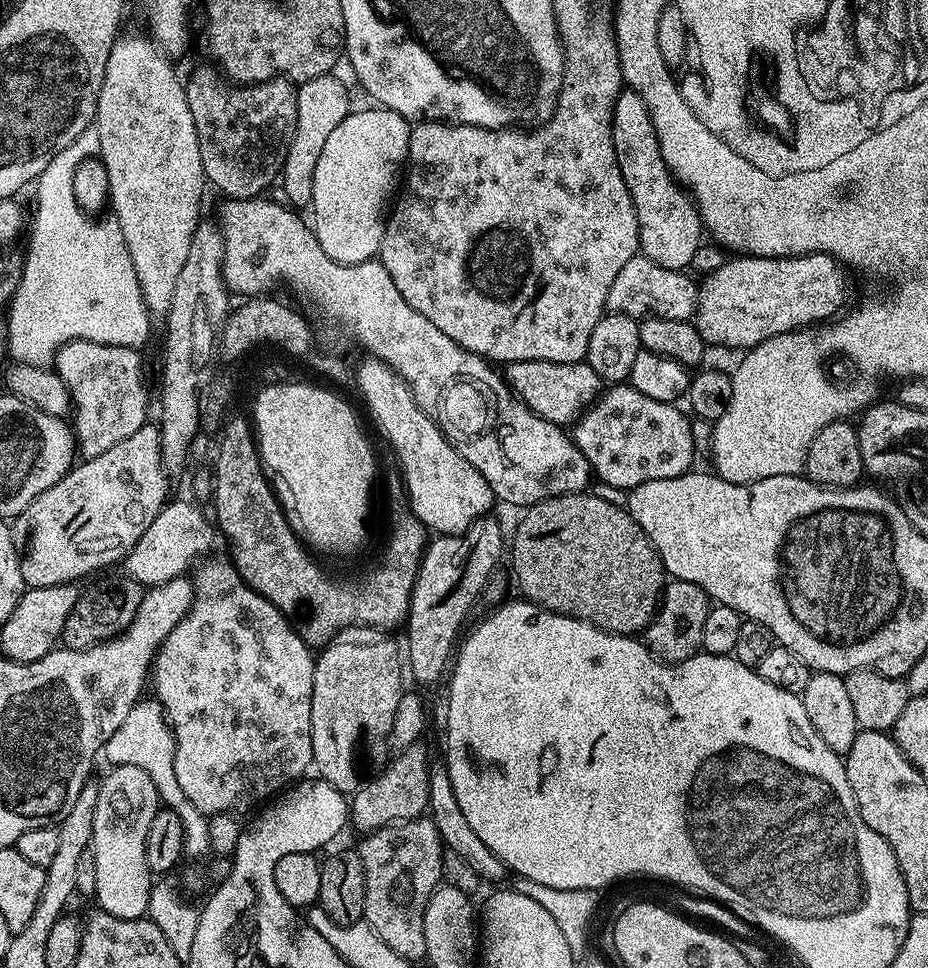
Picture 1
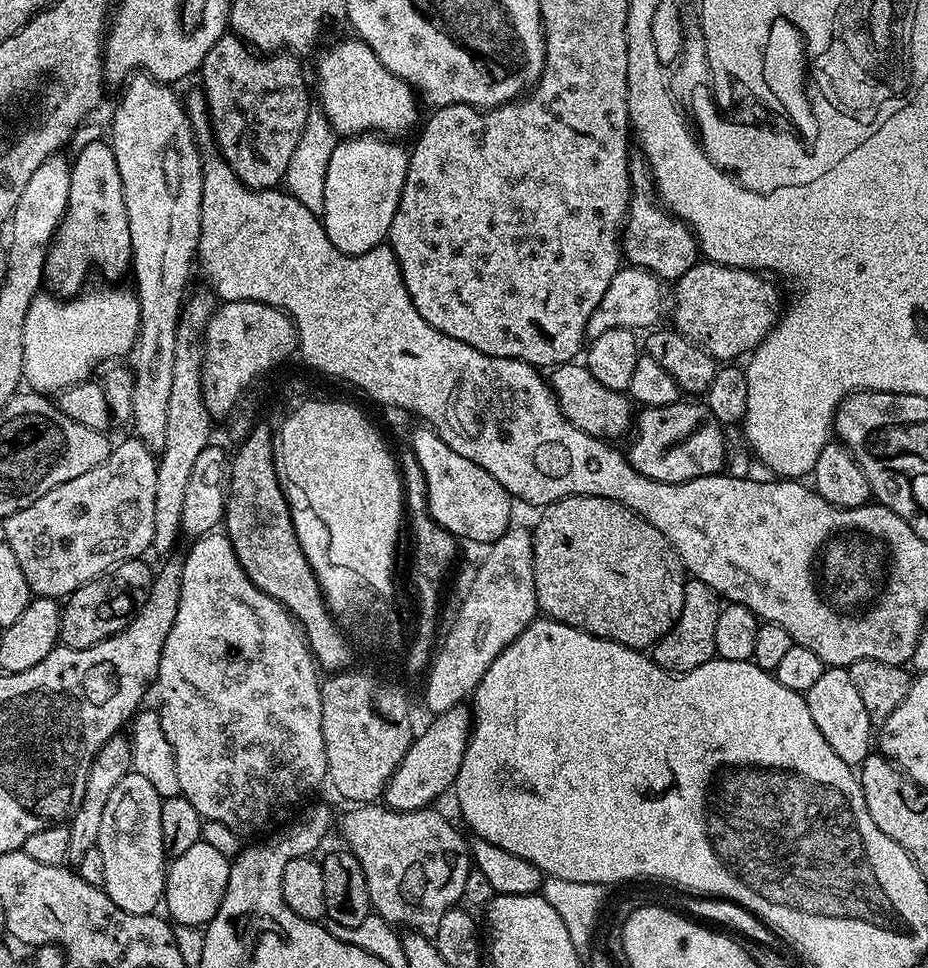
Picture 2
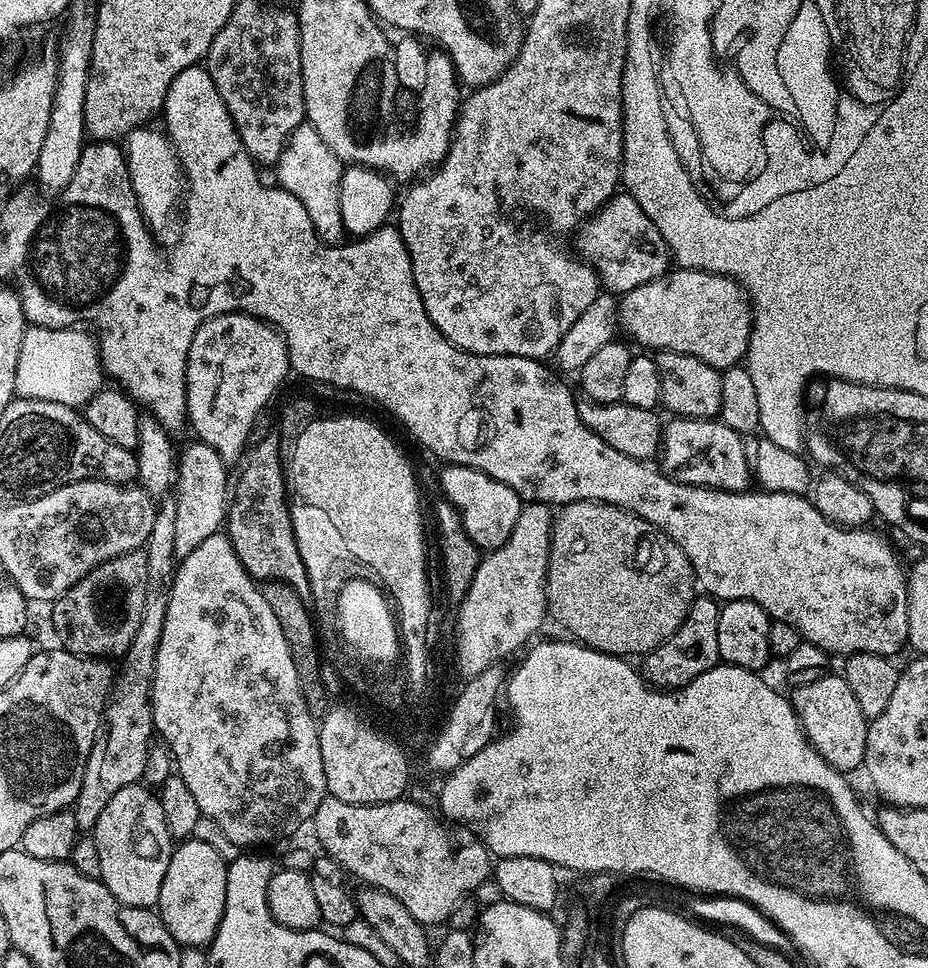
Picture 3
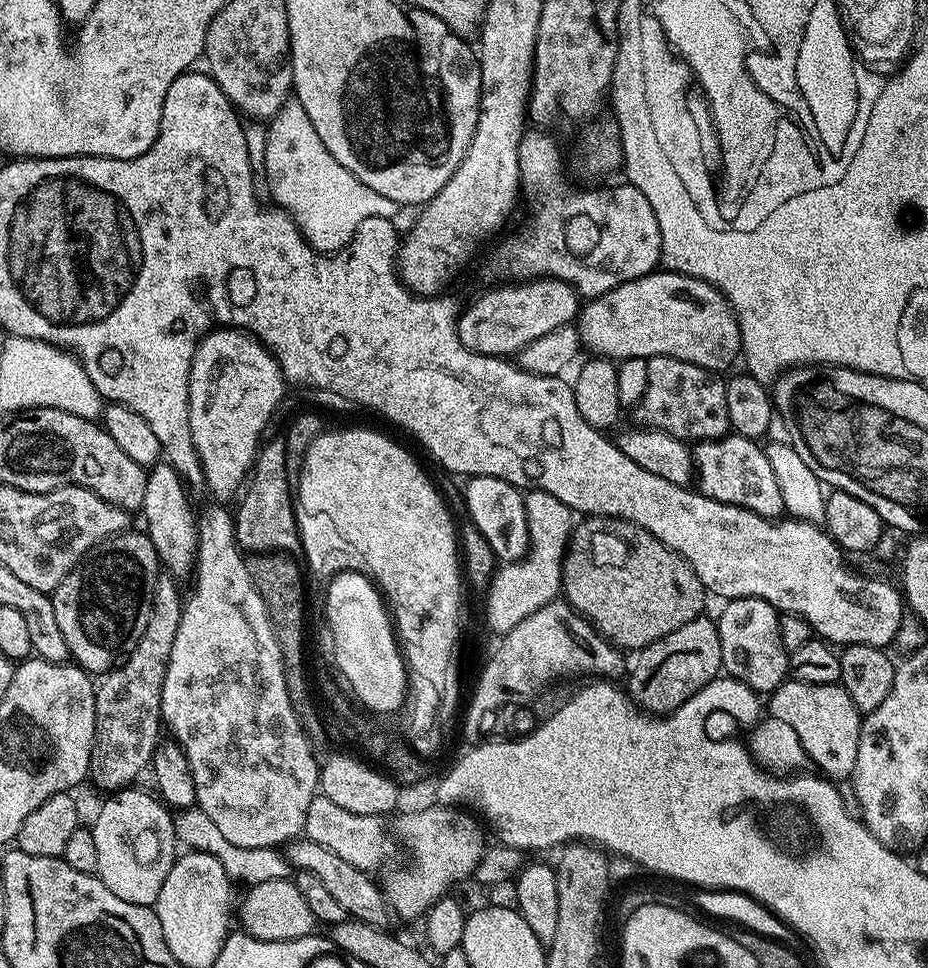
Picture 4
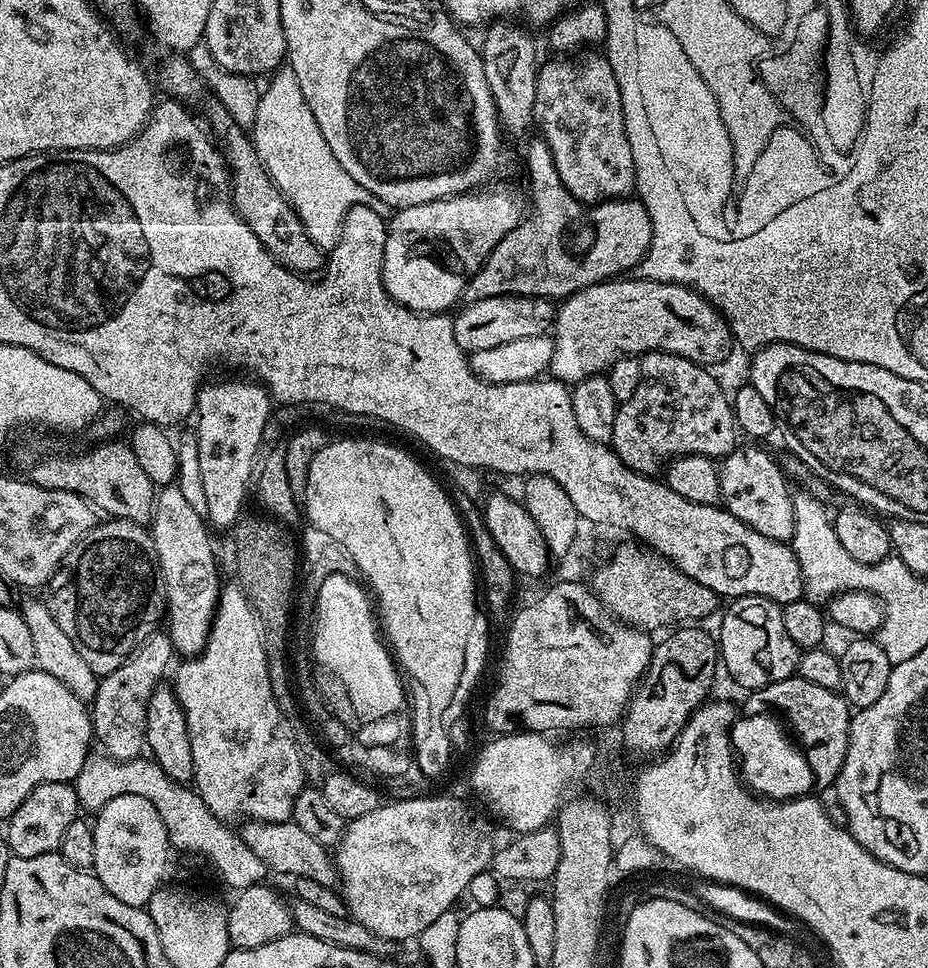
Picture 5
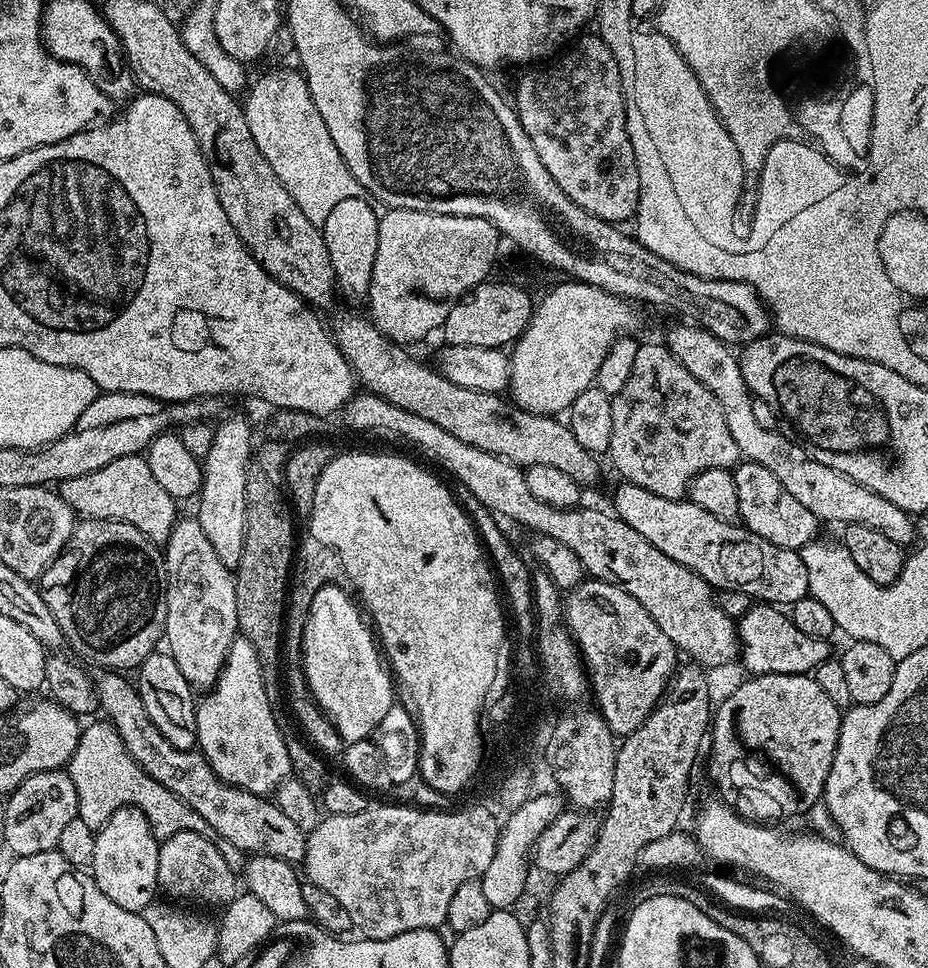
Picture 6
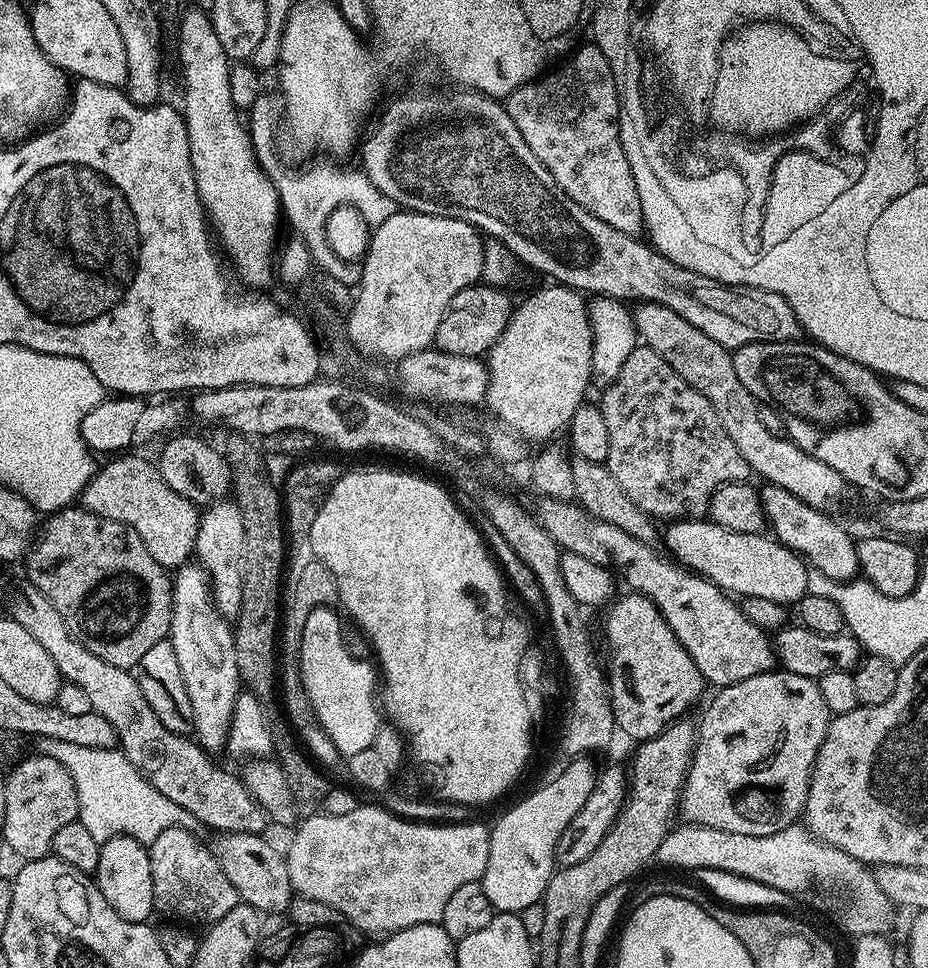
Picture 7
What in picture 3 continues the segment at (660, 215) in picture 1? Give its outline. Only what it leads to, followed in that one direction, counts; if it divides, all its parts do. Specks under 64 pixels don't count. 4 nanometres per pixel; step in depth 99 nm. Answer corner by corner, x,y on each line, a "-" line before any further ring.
627,194
612,196
599,212
589,216
574,233
574,251
591,264
600,283
613,294
623,294
663,276
670,268
670,253
658,226
650,222
638,202

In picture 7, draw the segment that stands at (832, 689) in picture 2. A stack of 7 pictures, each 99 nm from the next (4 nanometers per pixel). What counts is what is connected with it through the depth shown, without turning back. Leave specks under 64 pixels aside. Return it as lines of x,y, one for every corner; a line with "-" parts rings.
773,670
754,674
754,678
746,678
742,682
734,682
715,694
717,696
709,702
704,717
698,720
696,747
692,750
692,761
684,779
684,787
680,790
679,815
684,815
683,819
689,824
716,827
736,834
762,835
766,832
763,814
756,812
748,816
743,804
748,800
744,793
747,788
765,788
776,803
772,808
773,831
797,823
796,814
801,813
808,798
812,766
830,719
816,680
811,676

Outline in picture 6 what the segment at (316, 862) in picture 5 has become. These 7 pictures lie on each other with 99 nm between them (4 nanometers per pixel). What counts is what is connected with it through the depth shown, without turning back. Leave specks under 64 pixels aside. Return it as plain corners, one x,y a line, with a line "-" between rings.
108,670
101,676
104,677
96,680
96,693
100,699
99,711
108,715
105,716
107,723
111,724
114,731
122,738
130,758
134,758
134,762
138,762
138,766
142,766
142,770
146,770
146,774
150,774
150,778
154,778
154,782
162,782
162,786
166,786
166,790
170,790
170,794
182,798
182,802
186,802
186,806
190,806
190,810
197,812
218,836
226,838
226,842
238,846
238,850
242,850
245,854
280,858
290,865
303,861
306,850
306,833
298,830
298,826
294,826
294,821
289,816
282,814
278,805
271,799
255,796
241,788
231,788
226,782
222,782
218,778
218,774
214,774
214,770
210,770
206,758
200,751
179,748
166,742
166,738
162,738
162,730
158,730
158,726
154,726
154,722
150,722
150,714
146,714
146,706
142,706
142,698
137,685
133,681
131,684
124,677
127,675
116,670

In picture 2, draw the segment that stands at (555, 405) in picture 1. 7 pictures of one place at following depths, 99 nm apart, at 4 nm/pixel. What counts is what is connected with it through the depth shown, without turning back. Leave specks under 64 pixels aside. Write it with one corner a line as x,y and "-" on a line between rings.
583,363
557,364
550,372
552,392
564,417
578,430
605,442
616,442
619,436
627,437
634,428
634,404
625,393
602,386

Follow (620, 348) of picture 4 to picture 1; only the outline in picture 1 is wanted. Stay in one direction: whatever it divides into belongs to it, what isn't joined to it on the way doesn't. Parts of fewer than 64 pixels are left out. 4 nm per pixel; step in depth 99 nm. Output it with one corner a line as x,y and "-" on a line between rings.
825,252
809,256
740,254
728,259
732,260
710,273
701,289
698,327
709,345
756,348
775,336
831,321
848,296
845,265

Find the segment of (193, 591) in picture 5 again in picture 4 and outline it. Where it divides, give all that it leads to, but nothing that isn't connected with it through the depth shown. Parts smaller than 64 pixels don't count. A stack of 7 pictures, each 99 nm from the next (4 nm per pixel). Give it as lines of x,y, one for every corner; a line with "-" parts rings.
167,462
153,464
147,469
146,494
142,498
142,506
139,511
144,515
143,527
148,533
150,542
154,542
154,550
157,558
160,559
163,571
169,576
177,578
191,577
196,566
196,530
198,527
197,519
192,516
191,508
188,506
189,491
181,480
180,475
174,470
174,466

